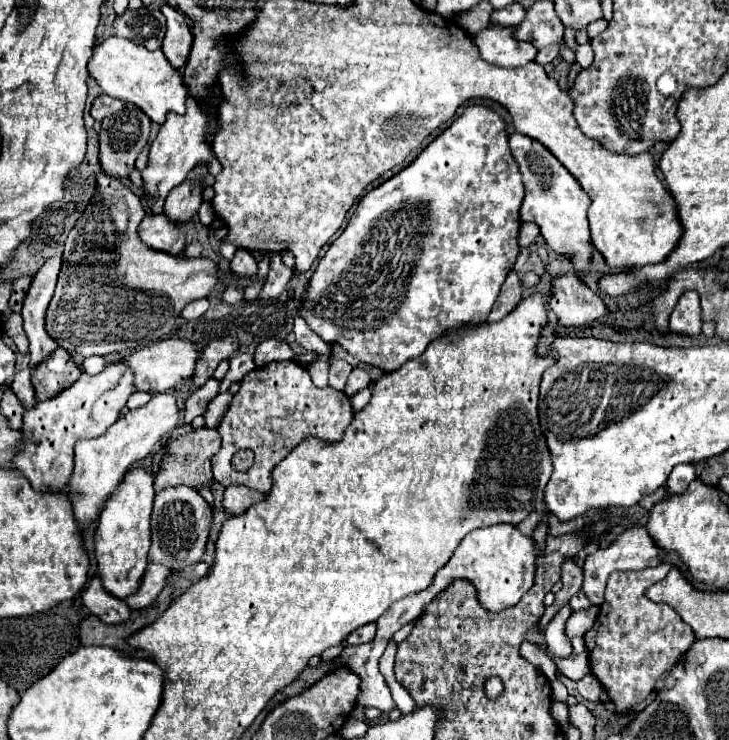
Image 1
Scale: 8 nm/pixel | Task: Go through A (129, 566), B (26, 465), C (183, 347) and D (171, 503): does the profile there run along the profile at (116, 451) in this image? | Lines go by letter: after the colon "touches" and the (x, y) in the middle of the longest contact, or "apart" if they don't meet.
A: touches (112, 493)
B: touches (87, 438)
C: touches (160, 392)
D: apart

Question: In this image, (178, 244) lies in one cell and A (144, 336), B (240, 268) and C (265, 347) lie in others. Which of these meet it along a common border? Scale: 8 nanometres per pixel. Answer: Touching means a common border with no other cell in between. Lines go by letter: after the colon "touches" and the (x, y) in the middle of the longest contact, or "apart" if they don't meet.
A: touches (151, 247)
B: apart
C: apart

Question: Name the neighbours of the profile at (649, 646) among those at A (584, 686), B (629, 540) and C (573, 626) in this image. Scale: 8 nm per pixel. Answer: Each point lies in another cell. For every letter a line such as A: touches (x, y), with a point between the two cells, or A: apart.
A: touches (598, 680)
B: touches (625, 571)
C: touches (595, 621)

